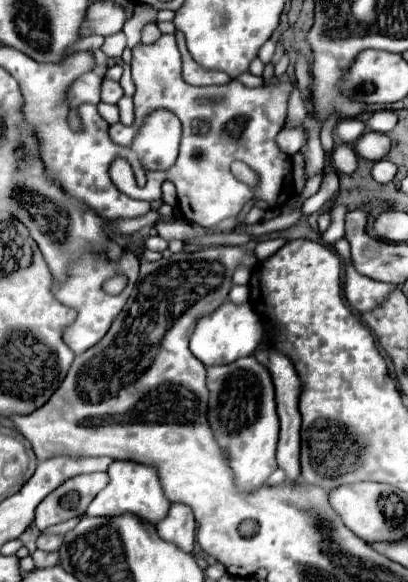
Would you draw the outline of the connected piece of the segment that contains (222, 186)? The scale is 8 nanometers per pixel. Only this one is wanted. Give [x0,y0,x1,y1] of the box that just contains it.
[109,34,295,228]

